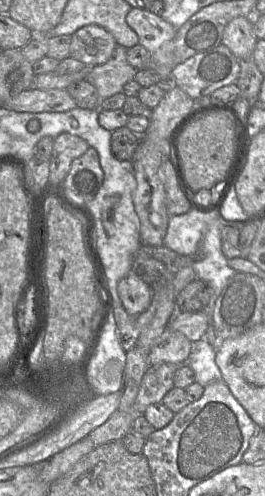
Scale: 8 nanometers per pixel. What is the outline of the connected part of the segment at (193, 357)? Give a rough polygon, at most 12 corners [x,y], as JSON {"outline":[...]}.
{"outline":[[205,338],[192,342],[186,363],[203,387],[224,381],[216,347]]}

